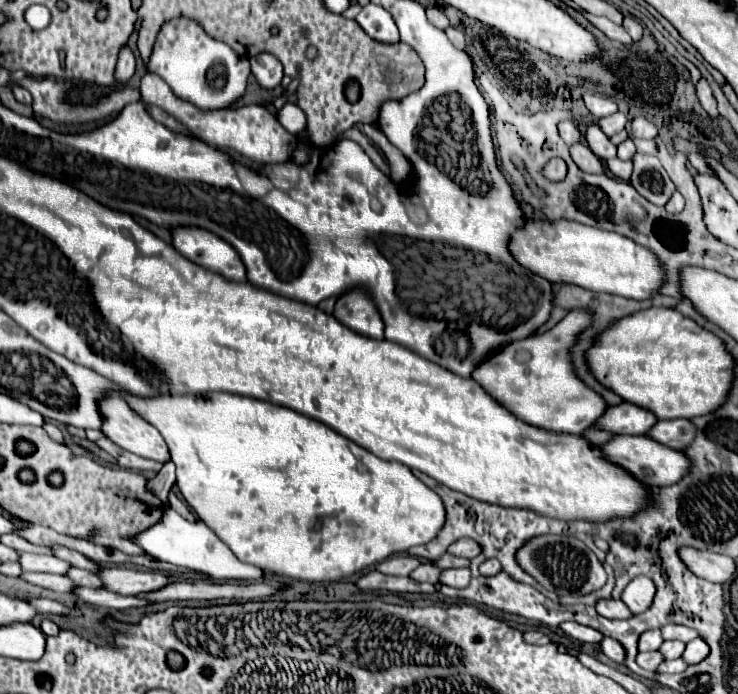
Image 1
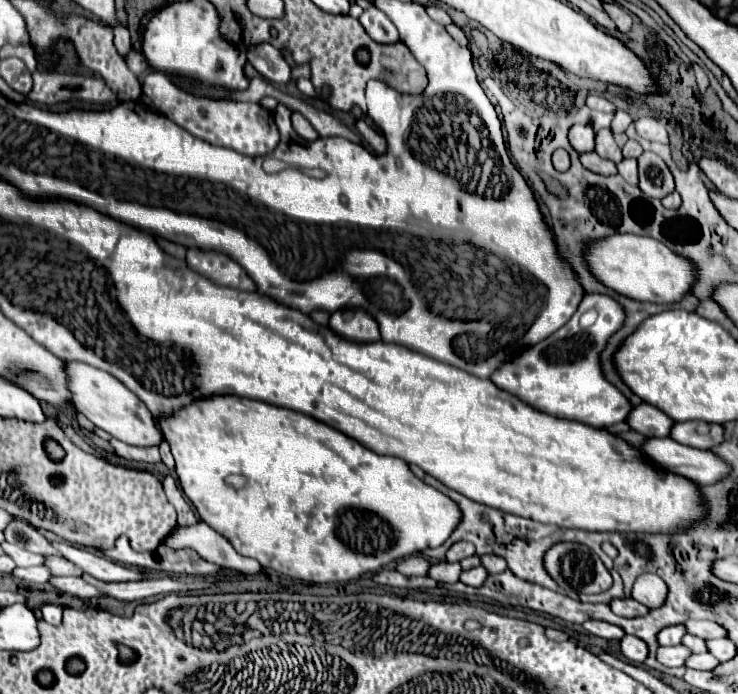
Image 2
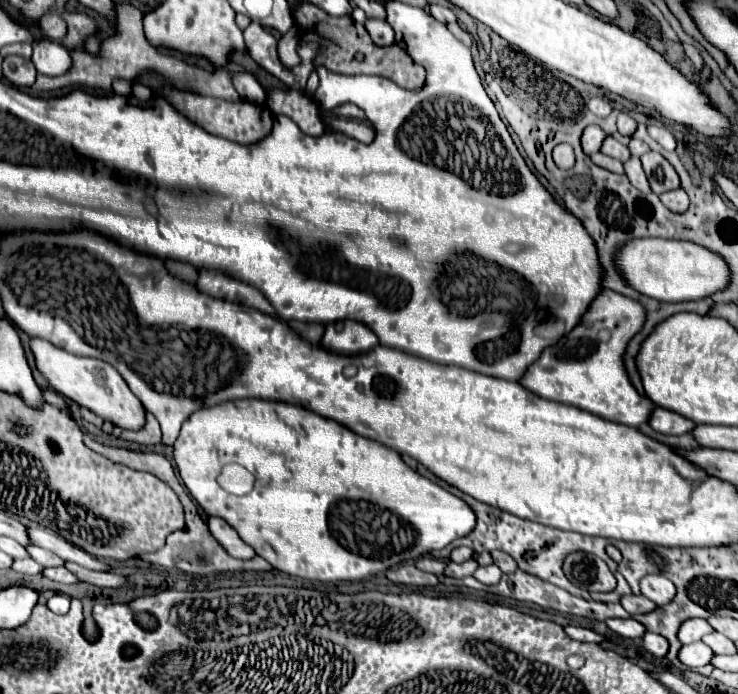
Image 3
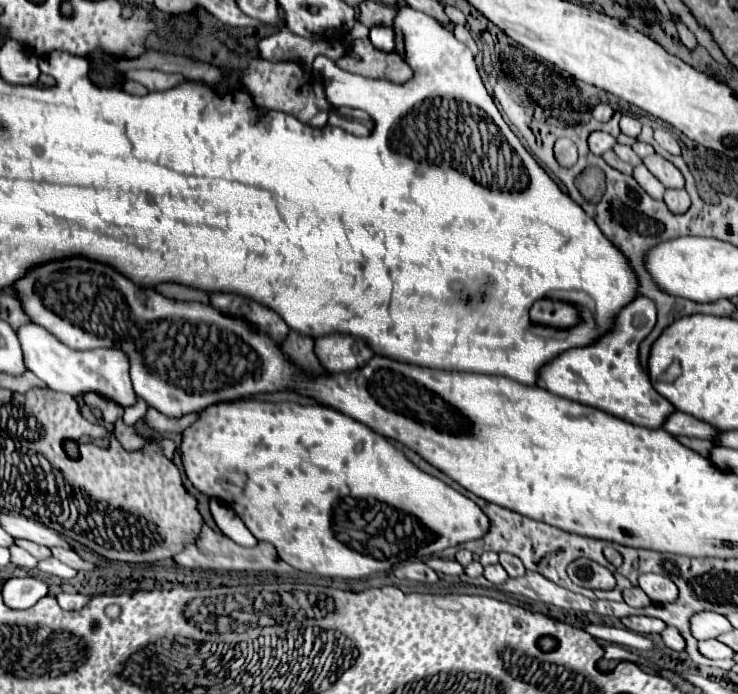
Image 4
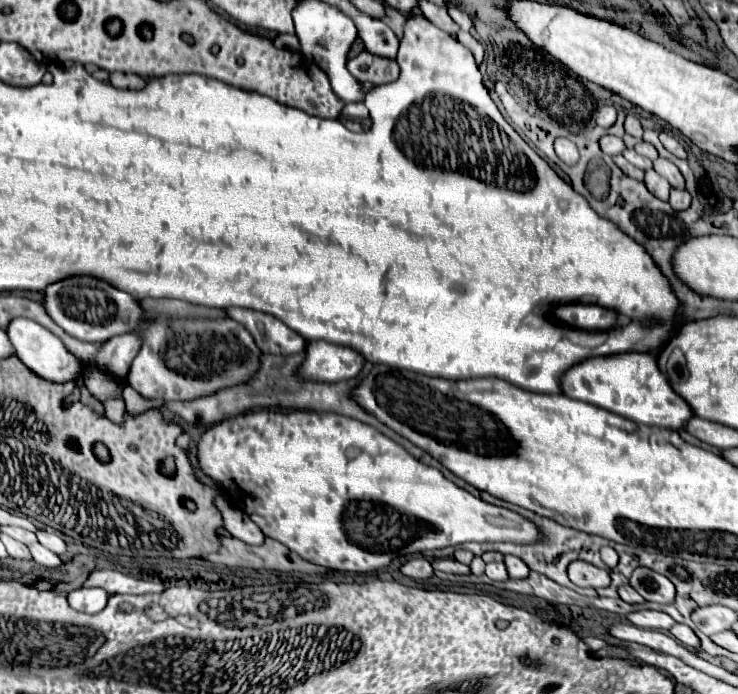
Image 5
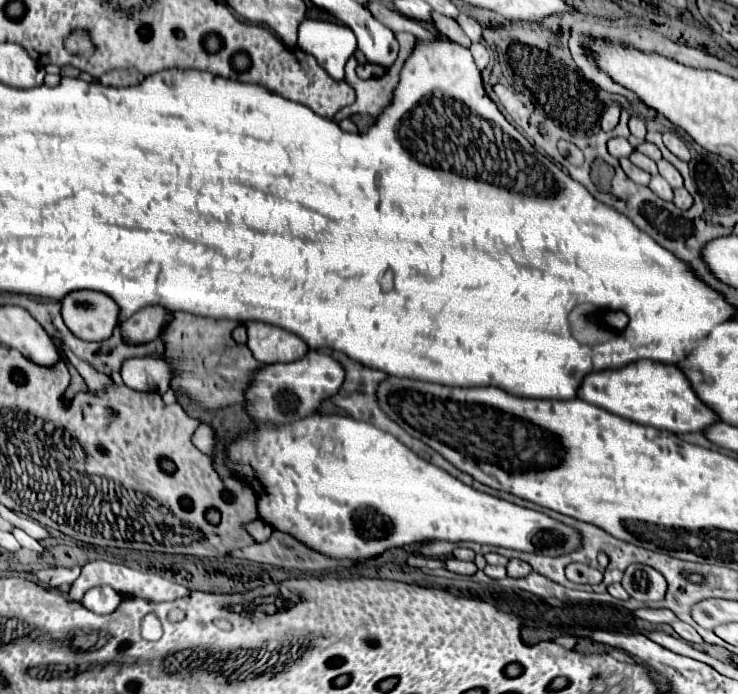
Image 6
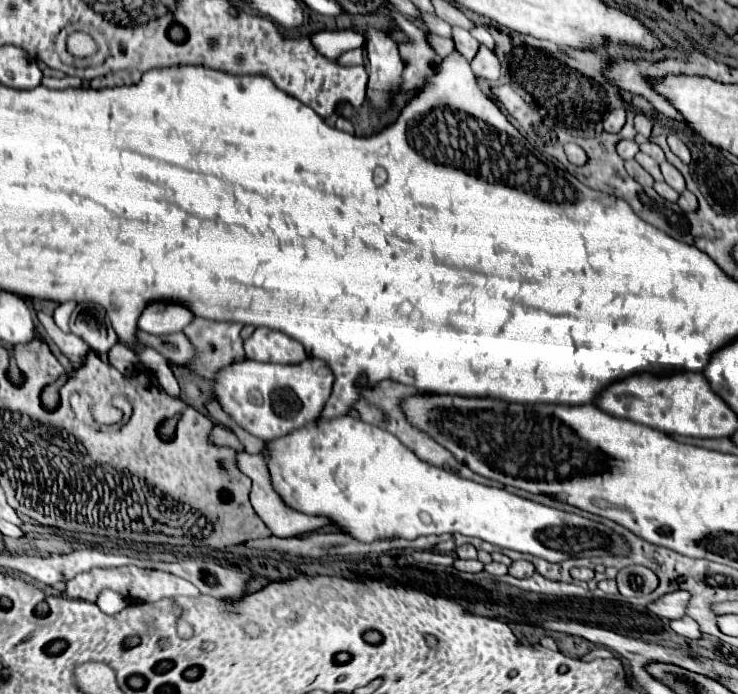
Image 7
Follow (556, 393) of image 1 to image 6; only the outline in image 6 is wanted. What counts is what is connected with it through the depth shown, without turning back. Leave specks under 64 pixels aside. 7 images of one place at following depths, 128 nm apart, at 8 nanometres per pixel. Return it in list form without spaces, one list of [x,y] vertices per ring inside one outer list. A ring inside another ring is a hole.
[[[640,360],[620,370],[588,374],[584,384],[580,386],[578,398],[632,422],[662,428],[674,434],[702,432],[708,426],[720,422],[720,416],[702,400],[698,400],[696,392],[686,380],[686,374],[678,366],[660,364],[652,360]]]

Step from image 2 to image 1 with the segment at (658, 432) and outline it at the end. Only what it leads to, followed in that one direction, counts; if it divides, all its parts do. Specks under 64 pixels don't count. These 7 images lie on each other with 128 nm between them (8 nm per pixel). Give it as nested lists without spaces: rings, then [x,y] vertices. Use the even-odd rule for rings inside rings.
[[[622,402],[618,406],[610,406],[596,426],[612,434],[648,434],[656,422],[656,416],[646,408]]]

